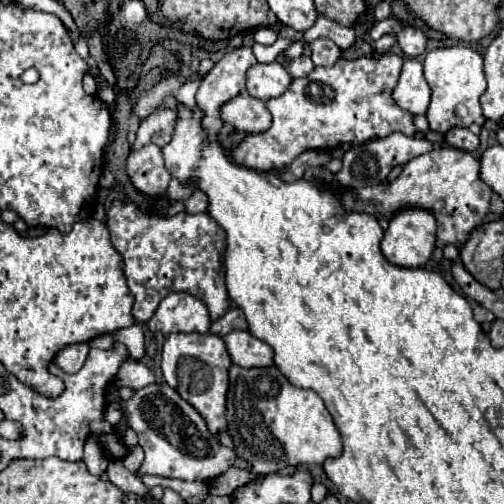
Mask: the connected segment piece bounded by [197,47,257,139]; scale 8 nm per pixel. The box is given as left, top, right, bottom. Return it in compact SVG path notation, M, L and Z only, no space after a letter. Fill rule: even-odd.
M239 47L239 49L231 49L227 51L217 63L215 67L201 79L199 91L197 91L197 105L203 111L203 131L207 131L207 135L211 135L211 139L217 139L221 129L223 129L223 121L219 117L219 107L223 103L227 103L229 99L237 97L243 89L245 89L245 73L251 65L255 65L255 57L251 47Z

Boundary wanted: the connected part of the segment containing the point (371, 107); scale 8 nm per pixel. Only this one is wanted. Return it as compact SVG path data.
M385 53L381 59L361 57L355 61L339 59L333 67L315 67L311 75L293 79L289 89L267 101L273 123L267 131L247 135L231 149L235 163L255 171L275 171L309 149L331 149L341 143L365 143L375 137L387 137L395 131L415 135L413 115L395 105L391 91L399 79L403 59L397 53Z

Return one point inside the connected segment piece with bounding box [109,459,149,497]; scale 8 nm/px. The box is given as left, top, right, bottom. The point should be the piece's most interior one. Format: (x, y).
(126, 481)

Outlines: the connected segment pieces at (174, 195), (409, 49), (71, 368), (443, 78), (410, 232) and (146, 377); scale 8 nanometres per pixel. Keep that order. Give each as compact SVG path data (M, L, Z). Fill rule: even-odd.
M171 179L169 187L167 187L167 195L171 201L177 201L177 199L189 199L193 195L195 187L183 187L183 183L179 183L179 179Z
M405 27L405 29L397 35L397 43L399 43L401 51L403 51L407 57L419 57L419 55L425 53L427 37L425 37L419 29Z
M75 343L75 345L67 345L63 347L63 351L59 351L59 355L55 355L53 363L57 367L61 367L65 373L75 373L83 367L85 359L89 353L89 345L87 343Z
M447 47L433 49L423 61L425 81L431 89L431 103L427 107L427 123L431 131L447 133L453 127L469 127L471 123L483 125L485 117L481 115L479 97L483 95L487 83L483 75L483 57L471 47Z
M399 211L389 221L381 251L397 267L423 267L435 249L435 231L437 221L429 211Z
M129 359L119 367L119 373L117 373L115 381L117 381L119 387L123 385L123 387L129 387L129 389L141 389L149 383L155 383L155 377L141 361Z

